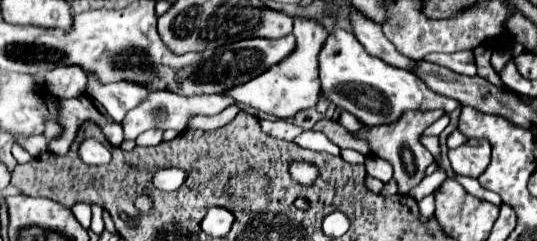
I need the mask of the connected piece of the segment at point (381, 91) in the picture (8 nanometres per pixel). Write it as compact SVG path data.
M334 30L328 34L318 54L318 62L320 62L322 96L326 96L338 108L354 114L360 122L368 126L394 122L404 110L442 108L444 112L450 114L454 108L460 106L456 100L444 98L426 88L424 82L408 70L396 70L386 62L368 62L368 52L360 46L354 34L346 30Z

